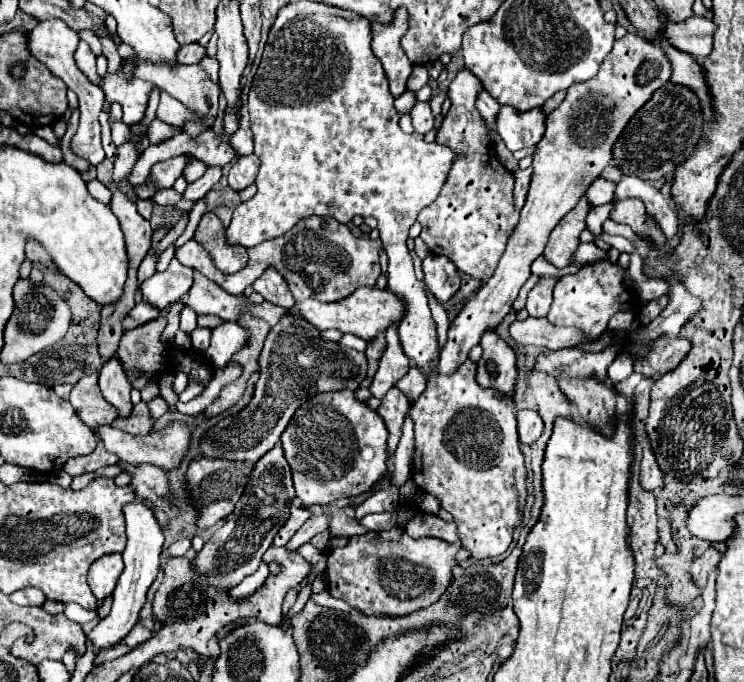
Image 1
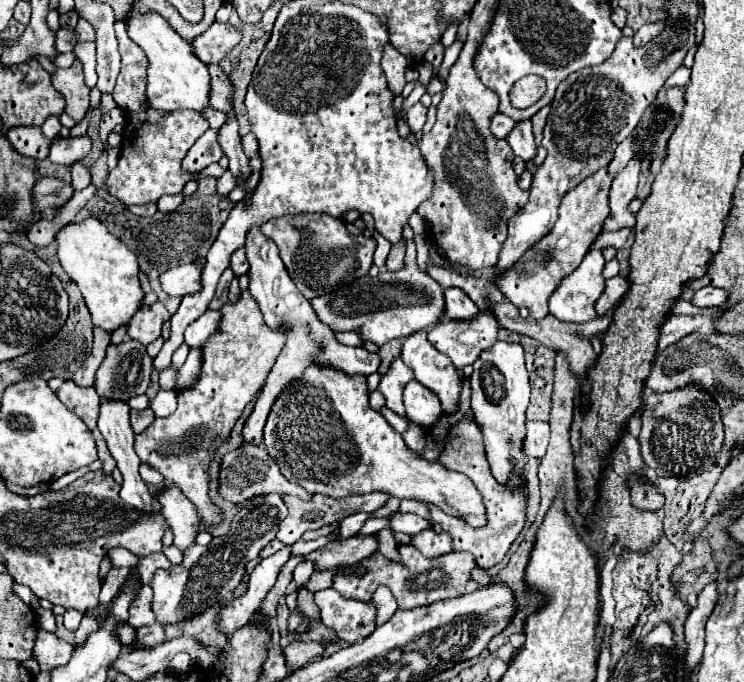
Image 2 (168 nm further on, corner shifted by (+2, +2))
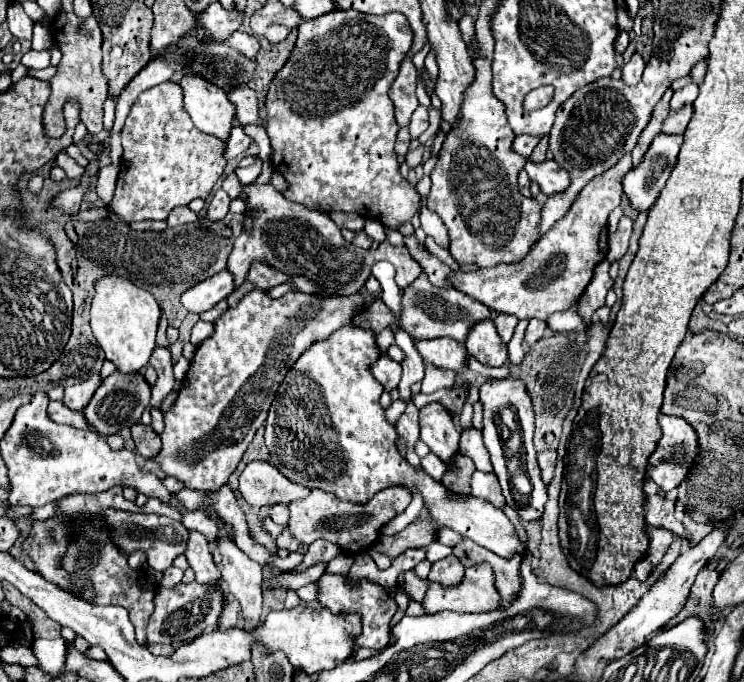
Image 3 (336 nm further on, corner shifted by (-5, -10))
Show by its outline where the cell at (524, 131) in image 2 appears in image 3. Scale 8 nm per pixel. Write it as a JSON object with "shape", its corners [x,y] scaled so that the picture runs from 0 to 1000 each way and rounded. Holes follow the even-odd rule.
{"shape":[[[714,232],[706,238],[706,252],[711,255],[711,261],[716,267],[724,270],[730,284],[749,284],[757,282],[765,270],[765,258],[762,249],[754,249],[751,240],[746,240],[743,235],[733,235],[733,238],[716,238]]]}

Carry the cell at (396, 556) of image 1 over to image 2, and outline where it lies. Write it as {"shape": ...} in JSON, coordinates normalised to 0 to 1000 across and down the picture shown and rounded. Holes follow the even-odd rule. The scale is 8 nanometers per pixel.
{"shape":[[[538,801],[538,815],[540,827],[530,827],[513,812],[497,815],[487,821],[487,827],[495,833],[495,842],[489,845],[476,845],[476,842],[454,842],[449,848],[449,859],[462,877],[473,880],[497,880],[500,871],[505,868],[508,859],[522,859],[535,880],[535,891],[562,891],[562,889],[575,889],[586,880],[599,880],[599,877],[616,877],[626,868],[626,853],[632,850],[634,833],[640,833],[637,815],[629,809],[605,809],[591,818],[573,818],[565,809],[559,809],[556,801]]]}

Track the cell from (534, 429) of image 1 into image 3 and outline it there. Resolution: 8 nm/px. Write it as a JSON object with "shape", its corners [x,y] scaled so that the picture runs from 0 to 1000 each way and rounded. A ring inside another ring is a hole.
{"shape":[[[746,660],[724,663],[724,686],[727,686],[727,698],[730,698],[730,707],[733,710],[738,710],[741,701],[743,701],[746,677],[749,677],[749,663]]]}

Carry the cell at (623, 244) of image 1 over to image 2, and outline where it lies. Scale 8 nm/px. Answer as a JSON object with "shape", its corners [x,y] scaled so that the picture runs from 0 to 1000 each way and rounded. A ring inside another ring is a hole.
{"shape":[[[949,419],[949,422],[944,422],[944,425],[938,425],[933,431],[930,446],[938,449],[938,452],[965,452],[965,449],[970,449],[976,443],[976,437],[978,437],[976,425]]]}

